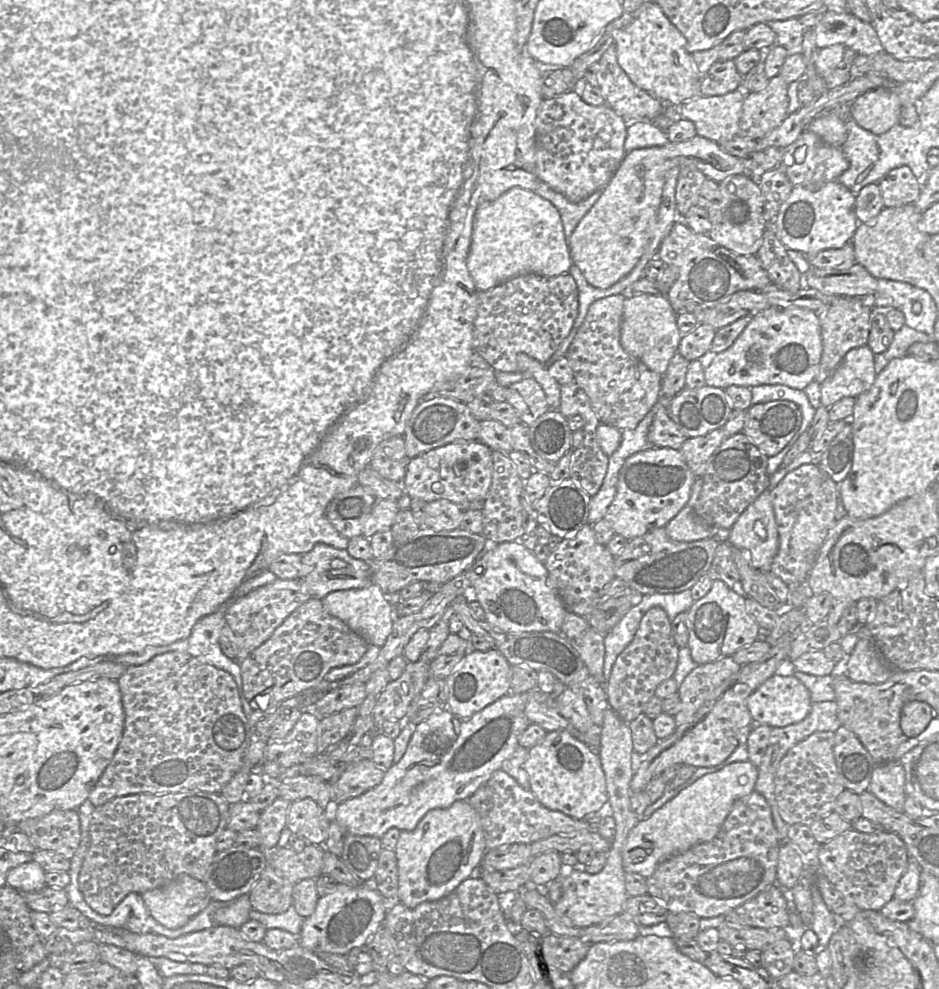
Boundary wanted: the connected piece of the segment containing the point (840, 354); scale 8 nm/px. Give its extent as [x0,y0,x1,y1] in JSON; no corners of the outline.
[815,297,872,384]

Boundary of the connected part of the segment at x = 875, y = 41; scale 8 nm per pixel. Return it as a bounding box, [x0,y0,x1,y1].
[812,10,884,55]

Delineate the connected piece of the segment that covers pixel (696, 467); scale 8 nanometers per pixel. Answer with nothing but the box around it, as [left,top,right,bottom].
[680,427,726,477]

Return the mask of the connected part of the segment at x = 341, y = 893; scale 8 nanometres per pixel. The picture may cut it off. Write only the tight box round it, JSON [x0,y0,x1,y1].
[298,883,386,955]

